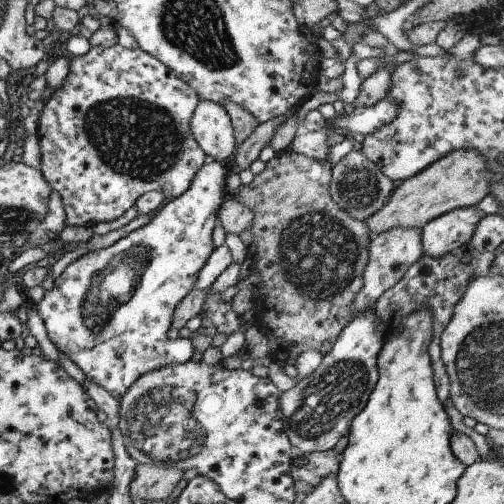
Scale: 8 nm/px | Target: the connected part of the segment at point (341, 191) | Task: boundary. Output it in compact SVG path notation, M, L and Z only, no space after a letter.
M351 149L345 154L335 166L331 169L332 177L330 178L330 197L331 200L343 212L347 212L351 218L356 221L364 221L371 214L375 214L389 198L389 192L393 188L393 182L385 178L377 166L370 160L367 160L361 151Z

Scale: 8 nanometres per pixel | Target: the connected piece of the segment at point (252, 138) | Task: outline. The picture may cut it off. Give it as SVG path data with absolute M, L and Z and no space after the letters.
M279 116L279 118L258 123L257 128L247 138L244 138L241 144L236 145L234 162L240 168L240 172L243 172L242 170L249 170L249 164L256 158L261 157L261 149L270 144L273 130L277 126L281 126L281 122L285 118L286 116Z

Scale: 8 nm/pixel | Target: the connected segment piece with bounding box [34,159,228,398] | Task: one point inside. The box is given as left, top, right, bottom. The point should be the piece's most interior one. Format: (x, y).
(109, 311)

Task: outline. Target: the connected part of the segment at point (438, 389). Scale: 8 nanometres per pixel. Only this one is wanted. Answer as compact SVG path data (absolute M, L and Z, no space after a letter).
M468 243L458 246L447 254L439 256L439 258L431 258L427 254L422 254L414 263L411 263L411 266L405 270L405 274L391 288L381 294L372 308L372 310L375 310L375 316L379 318L381 328L383 328L383 339L387 336L399 334L401 318L415 312L419 306L425 304L427 309L431 310L431 316L433 316L431 318L431 342L429 342L427 352L431 360L436 396L442 405L448 398L449 380L440 359L441 332L449 324L449 319L453 314L453 306L461 300L467 282L471 278L477 278L477 276L487 276L493 259L492 252L487 250L477 252Z

